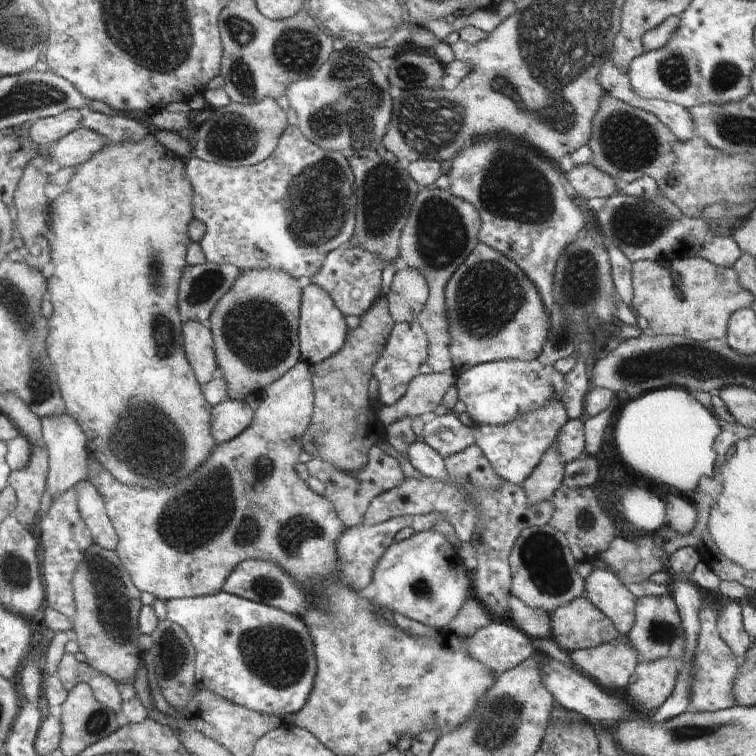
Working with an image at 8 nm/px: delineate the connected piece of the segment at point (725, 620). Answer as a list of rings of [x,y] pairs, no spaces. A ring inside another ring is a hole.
[[[730,600],[722,610],[716,611],[718,632],[730,646],[730,650],[737,656],[737,664],[742,664],[744,654],[752,646],[753,639],[745,631],[745,625],[741,616],[742,603]]]

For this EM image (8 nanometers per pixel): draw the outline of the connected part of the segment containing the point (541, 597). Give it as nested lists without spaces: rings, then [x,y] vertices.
[[[550,525],[524,528],[509,556],[512,596],[530,608],[542,608],[552,614],[558,607],[584,595],[584,579],[576,572],[576,562],[566,535],[559,530]]]

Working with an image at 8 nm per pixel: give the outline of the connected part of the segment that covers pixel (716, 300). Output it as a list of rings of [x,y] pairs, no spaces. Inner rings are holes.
[[[702,256],[676,258],[672,262],[638,261],[632,263],[633,298],[631,310],[639,315],[643,326],[648,326],[656,335],[680,335],[694,341],[724,340],[729,337],[729,320],[736,310],[752,308],[753,294],[738,284],[733,269],[723,269]]]

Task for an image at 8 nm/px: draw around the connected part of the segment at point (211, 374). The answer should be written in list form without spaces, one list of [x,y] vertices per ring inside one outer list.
[[[186,320],[183,325],[183,343],[190,366],[203,389],[219,373],[214,350],[213,333],[196,320]]]

